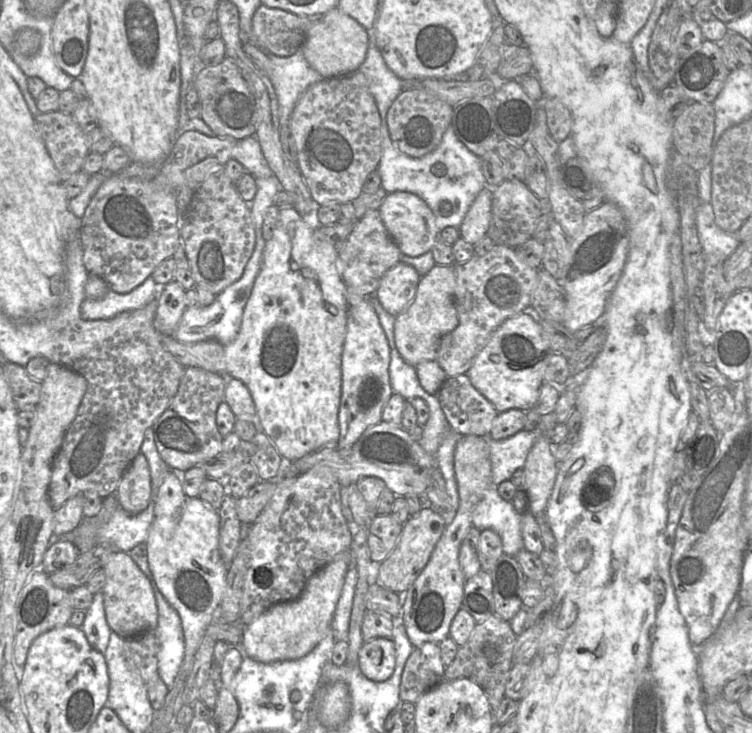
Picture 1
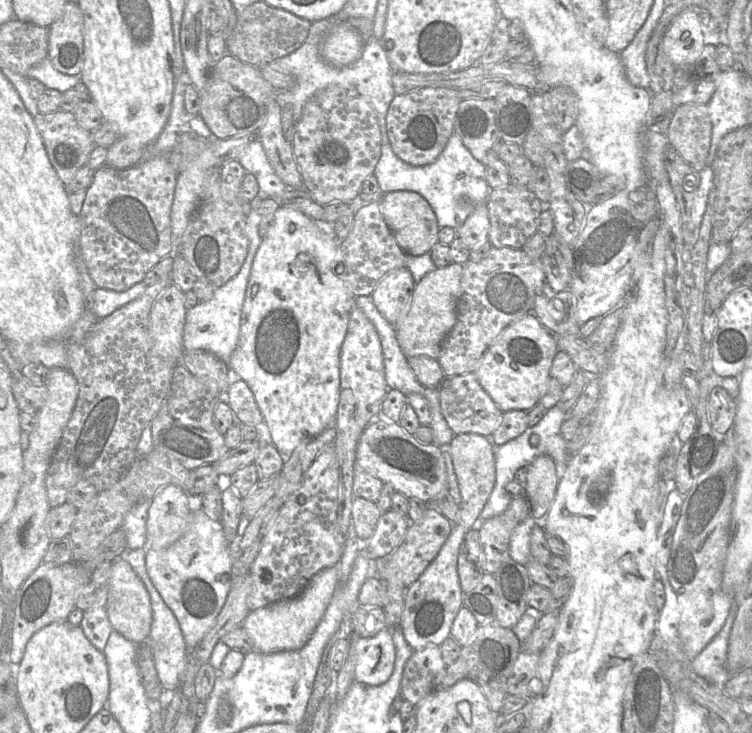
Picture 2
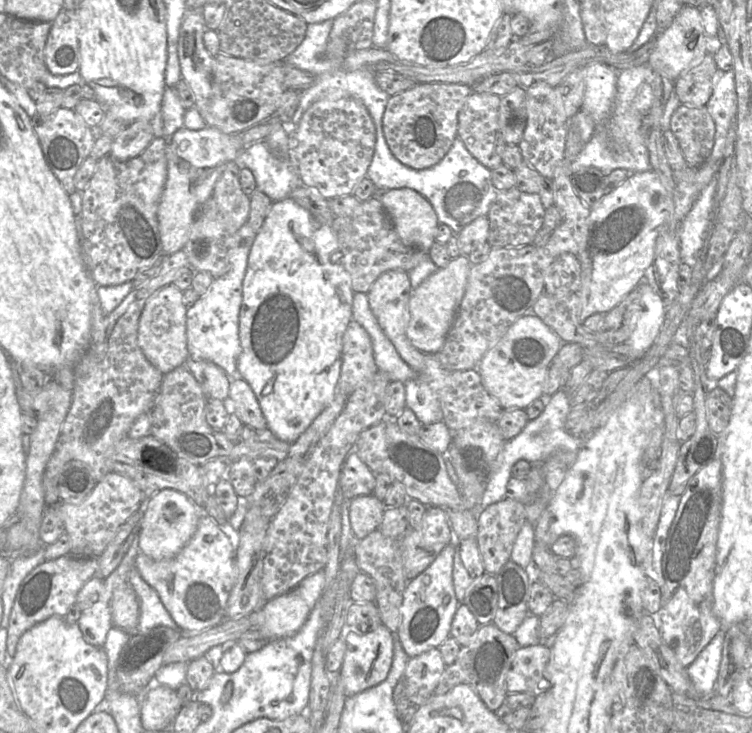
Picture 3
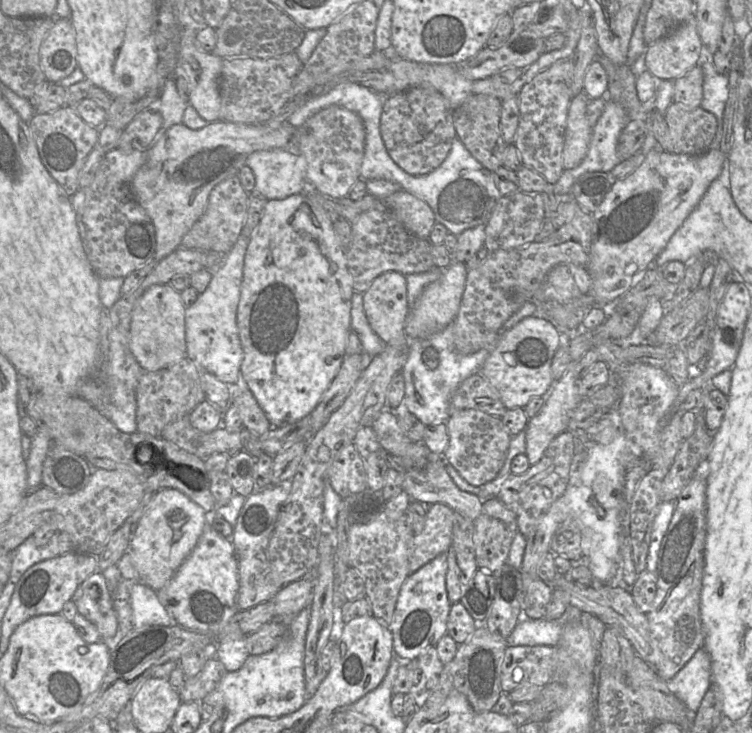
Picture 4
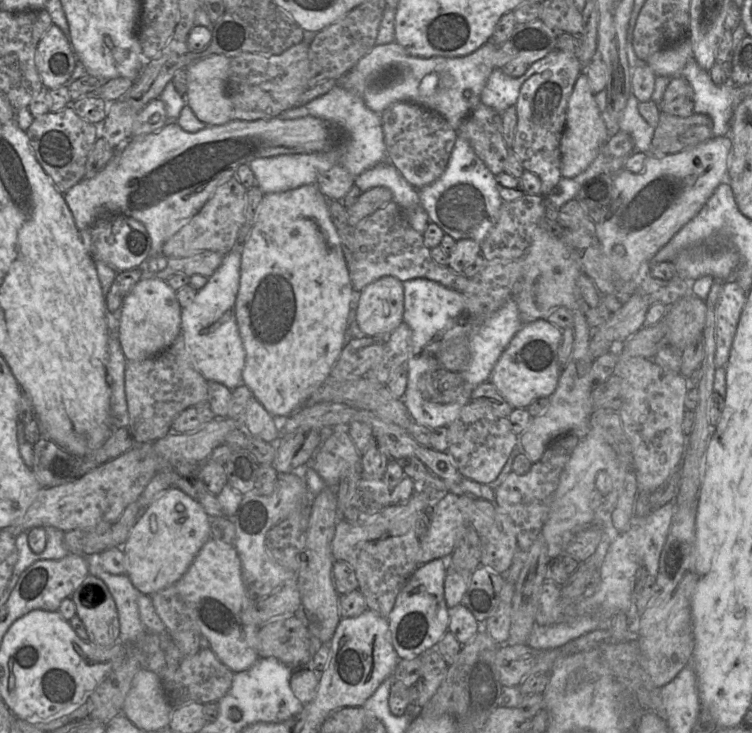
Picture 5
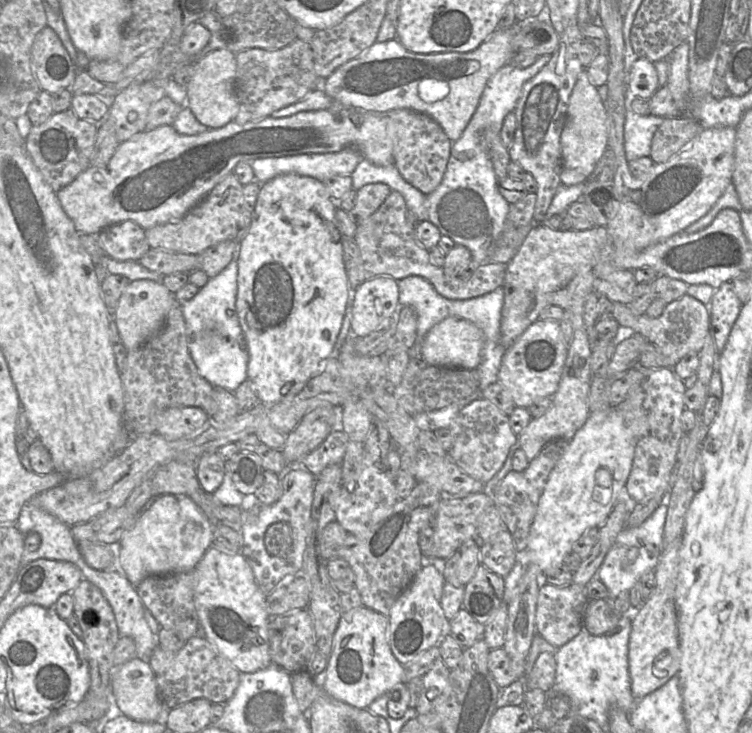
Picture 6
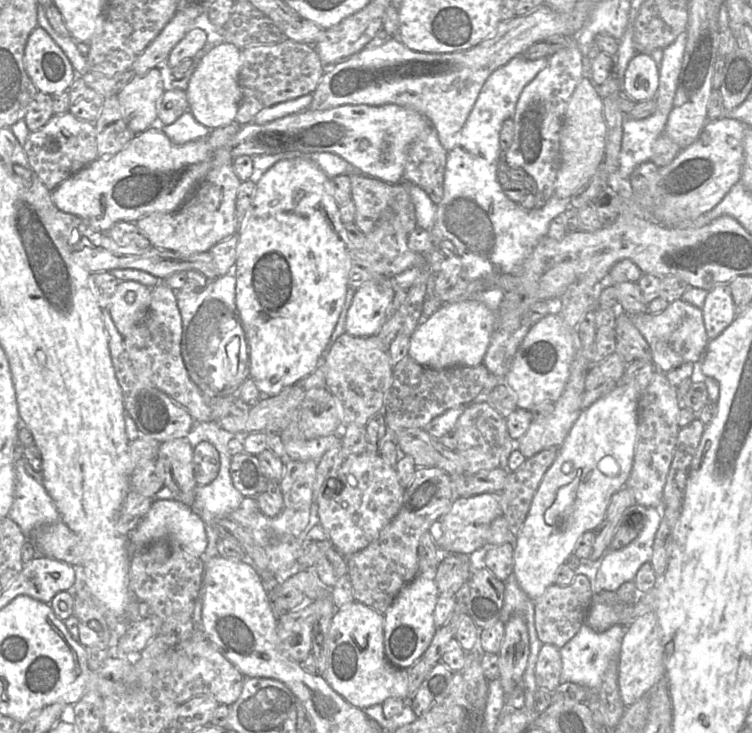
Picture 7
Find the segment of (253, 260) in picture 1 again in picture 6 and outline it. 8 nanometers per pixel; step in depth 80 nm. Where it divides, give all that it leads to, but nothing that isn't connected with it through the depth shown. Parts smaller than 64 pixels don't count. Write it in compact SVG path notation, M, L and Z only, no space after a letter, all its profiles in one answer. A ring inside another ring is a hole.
M239 244L232 261L214 278L200 288L197 294L181 305L185 321L186 338L189 354L197 368L198 374L214 388L234 392L247 379L248 352L242 329L236 313L237 276Z

